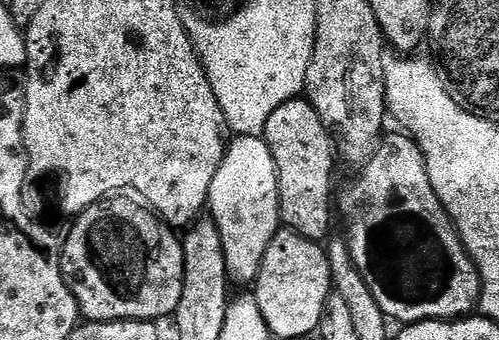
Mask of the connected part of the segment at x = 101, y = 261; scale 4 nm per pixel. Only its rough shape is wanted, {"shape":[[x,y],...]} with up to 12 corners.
{"shape":[[113,196],[76,215],[63,270],[90,322],[162,320],[182,239]]}

